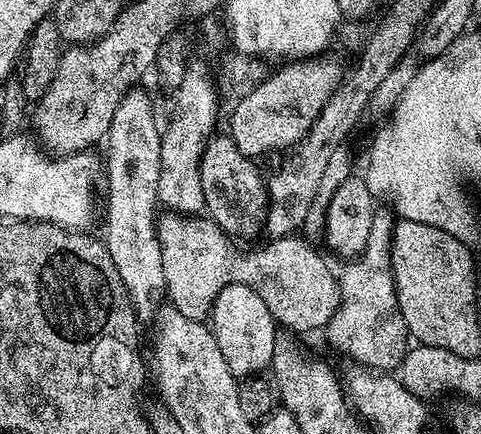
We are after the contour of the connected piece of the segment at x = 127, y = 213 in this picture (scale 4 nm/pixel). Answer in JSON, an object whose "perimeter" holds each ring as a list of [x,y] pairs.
{"perimeter":[[[140,86],[128,89],[121,101],[118,102],[118,108],[114,112],[113,121],[110,122],[110,128],[106,137],[106,145],[108,144],[108,164],[106,160],[106,172],[108,168],[108,213],[104,216],[104,233],[102,239],[106,250],[110,252],[110,258],[114,262],[114,270],[118,270],[118,278],[122,278],[124,288],[128,291],[128,301],[132,303],[132,309],[136,312],[137,321],[144,322],[157,315],[158,309],[161,307],[162,297],[165,295],[165,287],[162,270],[162,250],[159,246],[159,238],[156,233],[158,211],[158,174],[160,173],[160,137],[162,135],[162,124],[156,121],[156,112],[152,109],[152,100],[143,92]]]}

